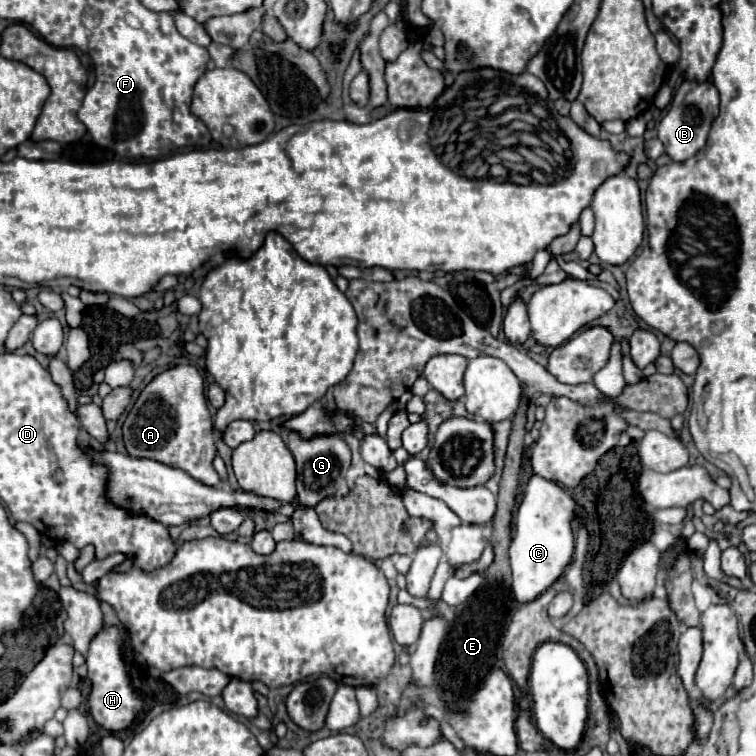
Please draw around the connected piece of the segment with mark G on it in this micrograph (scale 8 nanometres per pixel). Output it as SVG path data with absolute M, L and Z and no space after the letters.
M290 433L288 435L288 449L296 461L298 499L306 507L316 507L324 497L336 495L336 491L340 489L340 485L346 479L346 471L348 471L350 459L352 459L350 447L344 443L342 437L330 435L330 437L316 437L316 439L304 441L296 433Z

